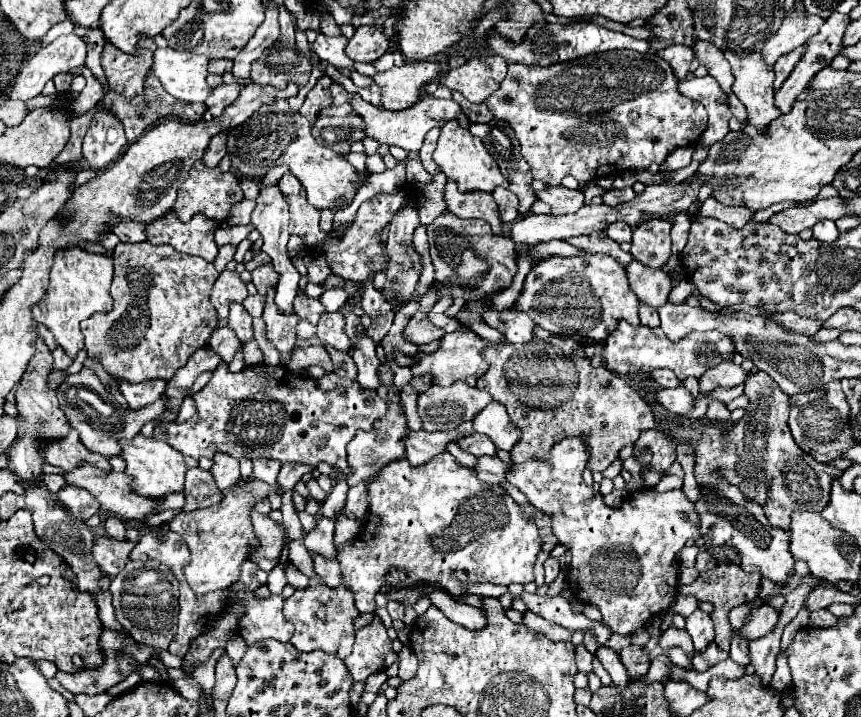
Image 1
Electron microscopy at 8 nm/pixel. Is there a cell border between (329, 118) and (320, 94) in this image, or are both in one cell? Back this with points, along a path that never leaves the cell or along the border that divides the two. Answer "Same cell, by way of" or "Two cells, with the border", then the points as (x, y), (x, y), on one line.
Two cells, with the border (311, 125), (316, 123), (320, 112), (333, 106), (331, 95), (331, 85), (333, 83)

